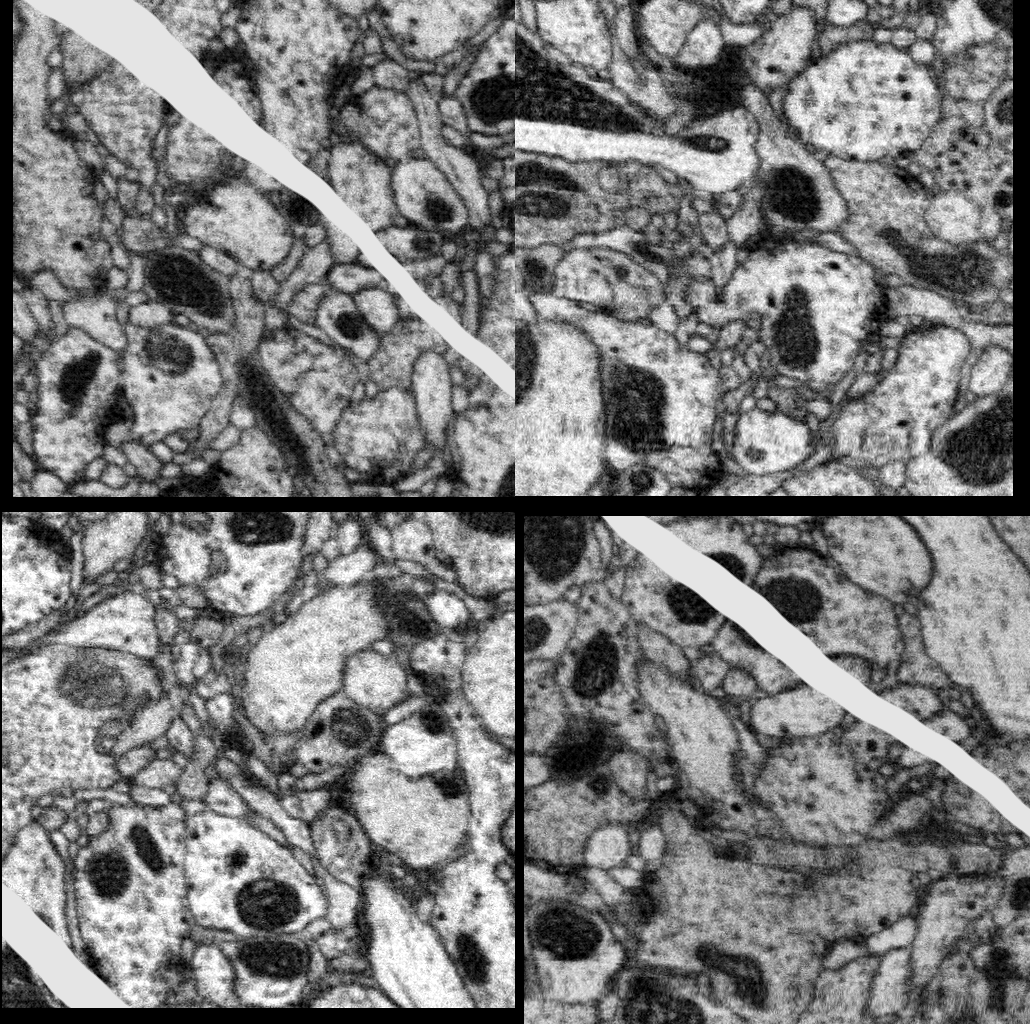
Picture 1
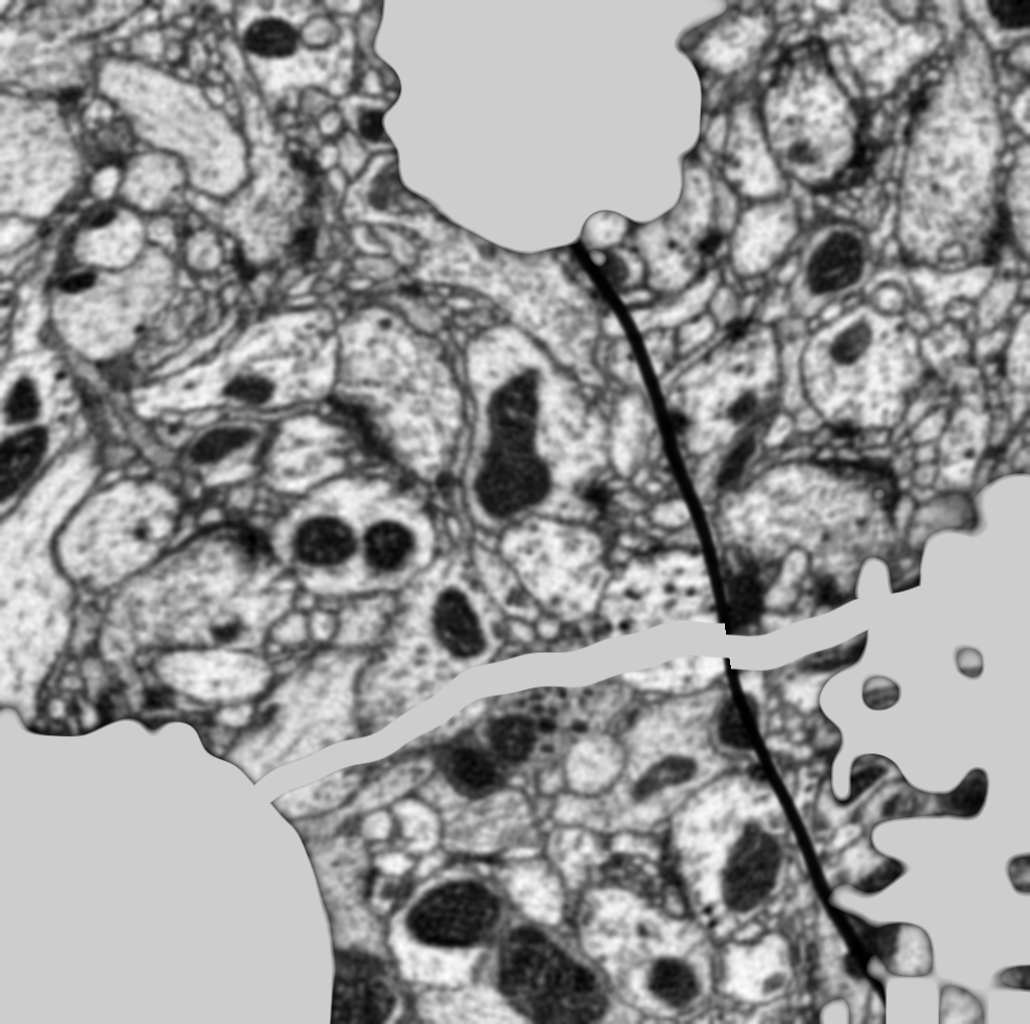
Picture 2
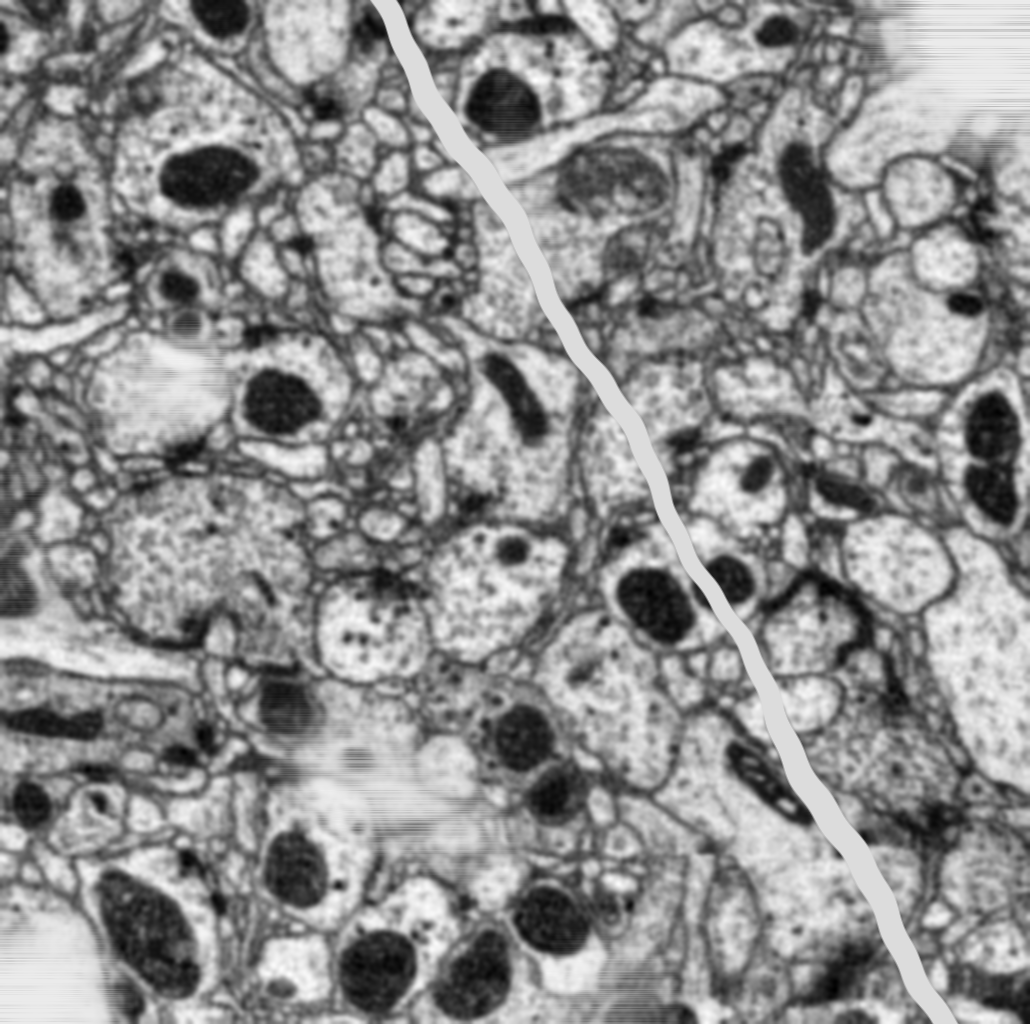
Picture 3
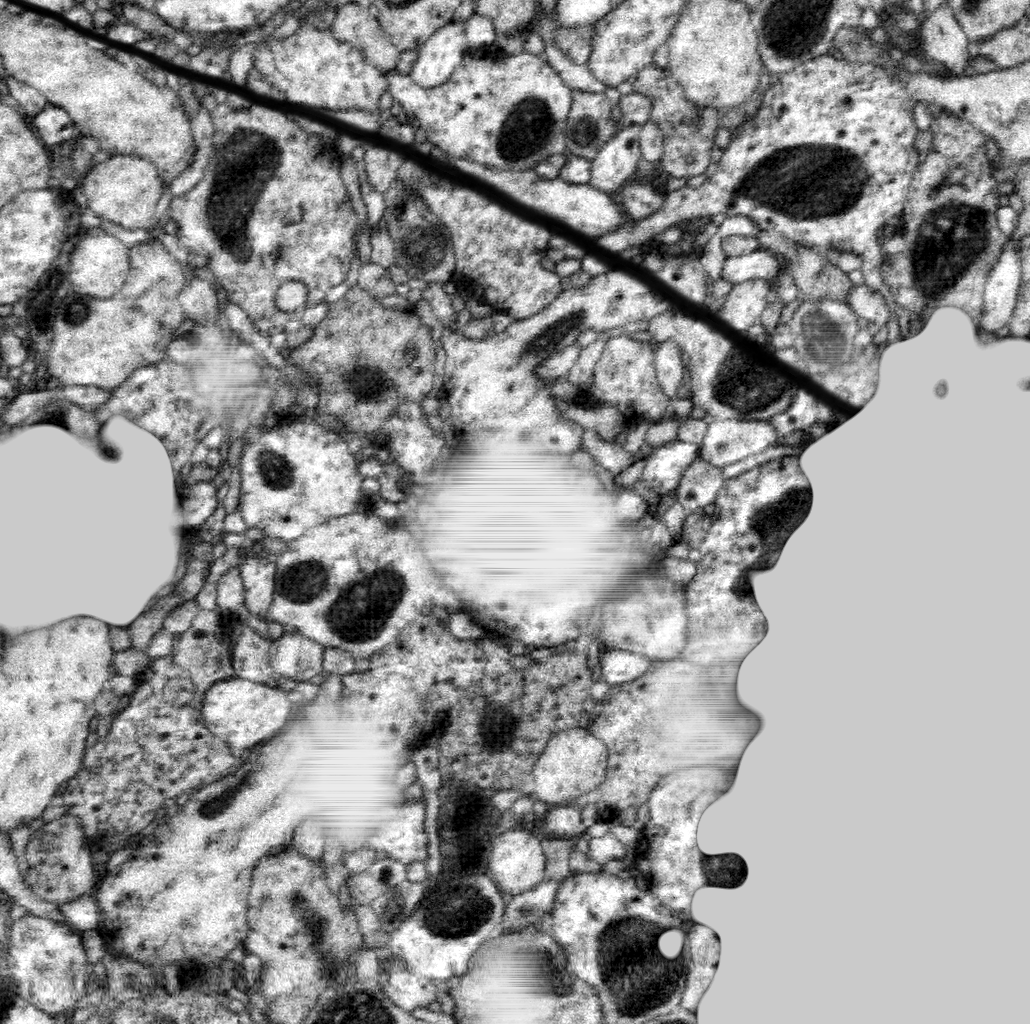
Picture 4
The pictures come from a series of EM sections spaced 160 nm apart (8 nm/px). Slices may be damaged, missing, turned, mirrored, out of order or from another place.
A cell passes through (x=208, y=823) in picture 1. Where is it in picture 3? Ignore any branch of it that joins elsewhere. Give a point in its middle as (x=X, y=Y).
(x=756, y=387)

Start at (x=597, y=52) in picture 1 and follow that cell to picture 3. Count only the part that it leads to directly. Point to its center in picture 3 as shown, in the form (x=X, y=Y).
(x=73, y=564)

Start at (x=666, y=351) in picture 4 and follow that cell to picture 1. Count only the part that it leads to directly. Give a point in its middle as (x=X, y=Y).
(x=378, y=306)

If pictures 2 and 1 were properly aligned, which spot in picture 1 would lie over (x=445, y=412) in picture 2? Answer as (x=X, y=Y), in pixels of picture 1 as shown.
(x=99, y=926)

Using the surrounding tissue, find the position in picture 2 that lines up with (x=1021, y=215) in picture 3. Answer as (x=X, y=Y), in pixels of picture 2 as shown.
(x=40, y=203)

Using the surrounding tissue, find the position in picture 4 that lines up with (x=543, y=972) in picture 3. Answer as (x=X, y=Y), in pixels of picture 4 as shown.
(x=467, y=959)

